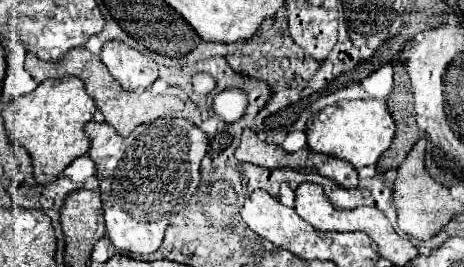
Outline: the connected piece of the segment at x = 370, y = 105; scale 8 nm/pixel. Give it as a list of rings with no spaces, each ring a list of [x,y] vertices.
[[[342,100],[326,106],[308,120],[308,148],[348,160],[354,168],[376,164],[394,138],[394,120],[384,100]]]

